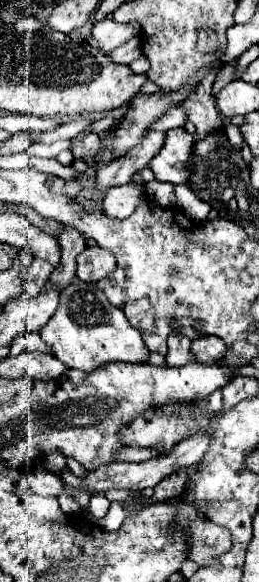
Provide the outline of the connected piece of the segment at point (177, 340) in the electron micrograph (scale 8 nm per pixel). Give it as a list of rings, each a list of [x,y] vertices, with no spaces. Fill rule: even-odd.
[[[172,333],[172,335],[170,335],[170,339],[168,339],[166,363],[168,363],[170,367],[196,363],[196,359],[190,355],[190,339],[188,339],[188,337],[182,337],[182,333]]]

